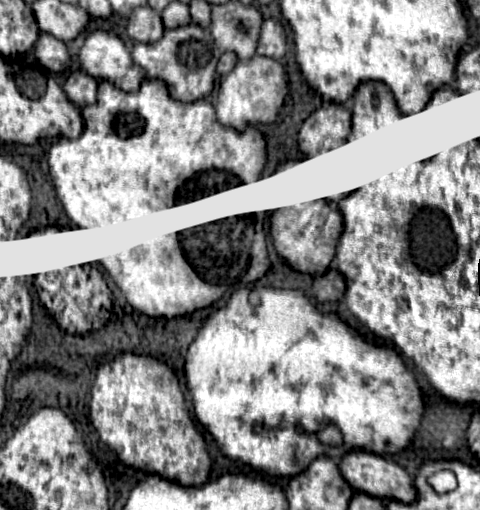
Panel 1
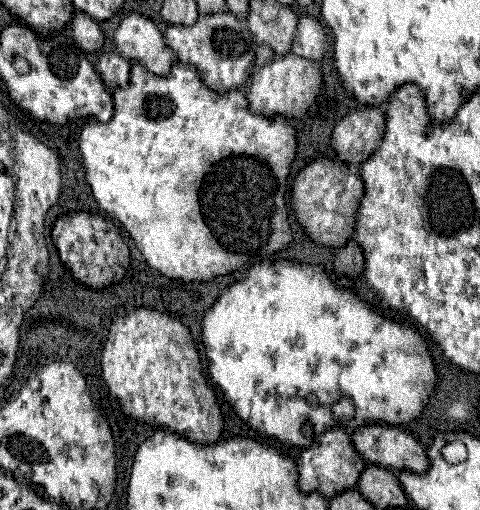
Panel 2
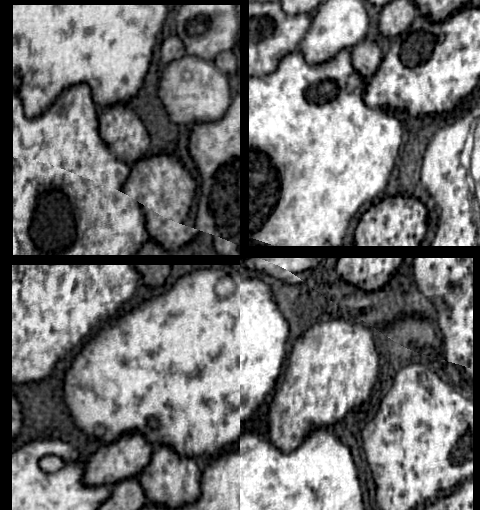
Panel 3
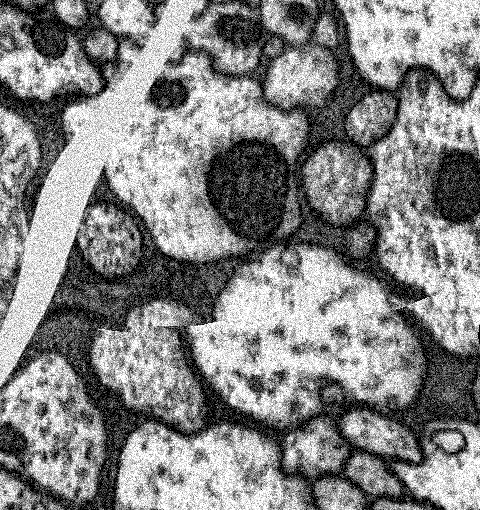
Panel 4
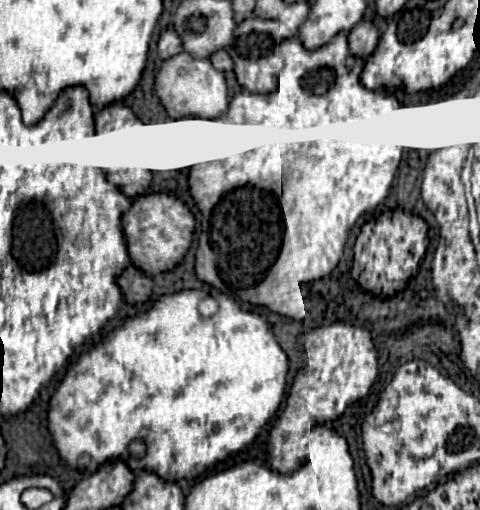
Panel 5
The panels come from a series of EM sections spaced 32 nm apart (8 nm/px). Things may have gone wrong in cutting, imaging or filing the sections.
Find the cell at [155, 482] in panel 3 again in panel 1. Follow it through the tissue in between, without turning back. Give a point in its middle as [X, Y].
[319, 494]

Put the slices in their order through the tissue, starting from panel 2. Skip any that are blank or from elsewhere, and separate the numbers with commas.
2, 1, 4, 5, 3

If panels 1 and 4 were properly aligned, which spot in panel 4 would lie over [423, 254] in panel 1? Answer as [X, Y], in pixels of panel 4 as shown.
[451, 198]

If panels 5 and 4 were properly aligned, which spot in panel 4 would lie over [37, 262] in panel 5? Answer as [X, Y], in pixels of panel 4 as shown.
[455, 214]

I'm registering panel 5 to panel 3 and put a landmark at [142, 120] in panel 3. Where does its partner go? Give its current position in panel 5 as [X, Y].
[139, 116]

